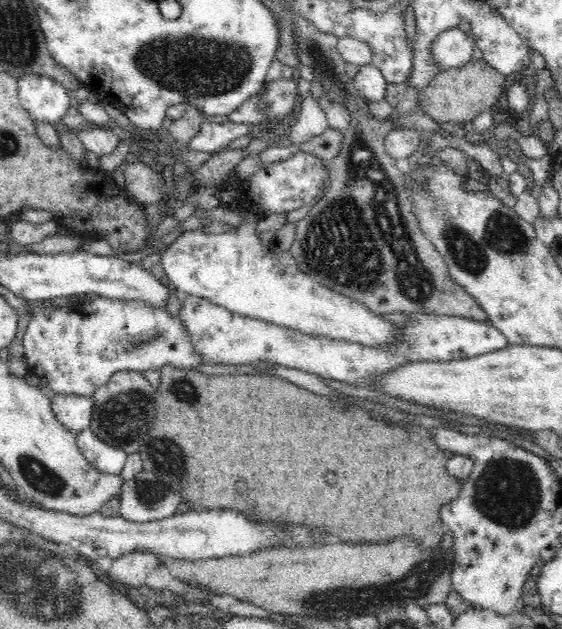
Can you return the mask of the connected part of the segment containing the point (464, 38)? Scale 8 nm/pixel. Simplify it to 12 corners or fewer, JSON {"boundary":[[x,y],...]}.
{"boundary":[[460,27],[442,32],[433,44],[439,71],[472,58],[475,41]]}

